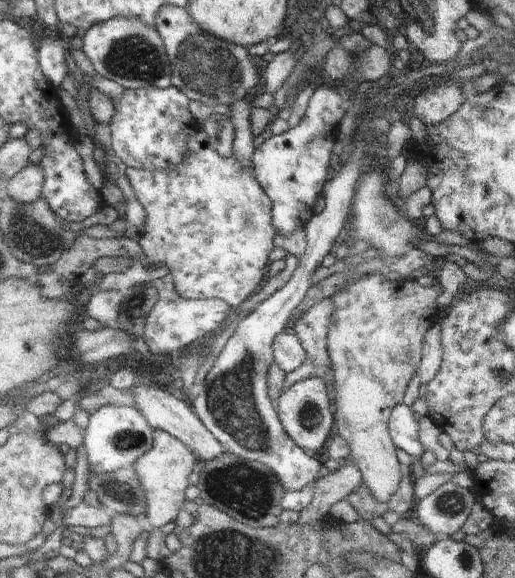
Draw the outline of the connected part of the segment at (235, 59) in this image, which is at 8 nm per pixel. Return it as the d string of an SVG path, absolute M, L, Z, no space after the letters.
M164 6L156 18L155 30L162 40L171 67L171 87L180 90L189 100L197 100L206 106L231 106L243 100L247 94L255 92L259 84L260 74L256 64L252 62L250 52L244 46L228 43L200 29L190 17L186 9L176 6Z

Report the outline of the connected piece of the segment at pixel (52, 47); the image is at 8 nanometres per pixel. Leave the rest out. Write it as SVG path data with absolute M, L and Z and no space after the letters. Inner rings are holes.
M42 39L42 46L37 50L37 60L45 80L56 88L68 74L68 68L64 58L65 49L54 39Z

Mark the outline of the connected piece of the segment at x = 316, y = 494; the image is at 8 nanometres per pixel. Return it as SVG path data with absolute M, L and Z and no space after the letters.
M342 464L334 473L324 471L311 487L313 495L309 506L300 511L299 523L318 522L328 514L330 506L347 500L346 497L363 484L360 470L354 464Z

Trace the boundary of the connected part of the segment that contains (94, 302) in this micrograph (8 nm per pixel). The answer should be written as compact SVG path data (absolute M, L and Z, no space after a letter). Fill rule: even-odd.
M100 289L95 295L92 295L90 300L88 300L87 317L99 320L102 327L116 327L122 300L122 292Z

